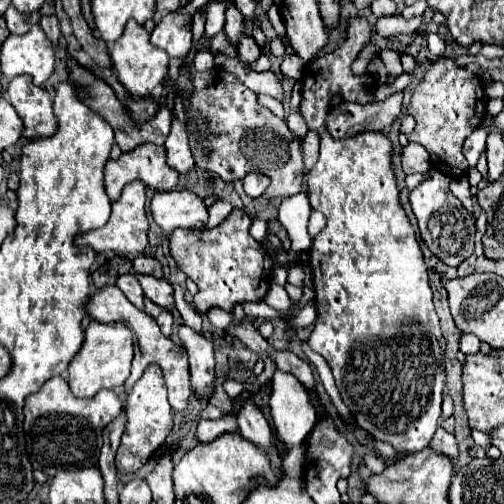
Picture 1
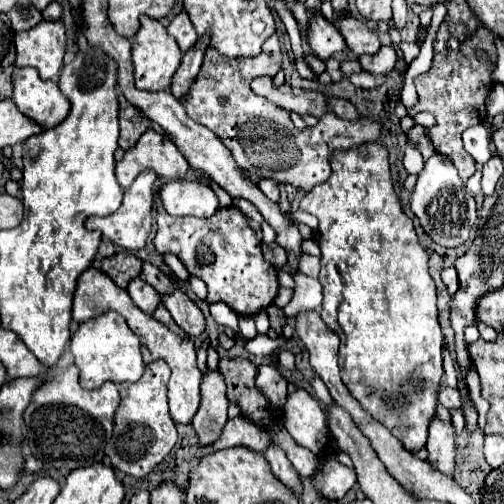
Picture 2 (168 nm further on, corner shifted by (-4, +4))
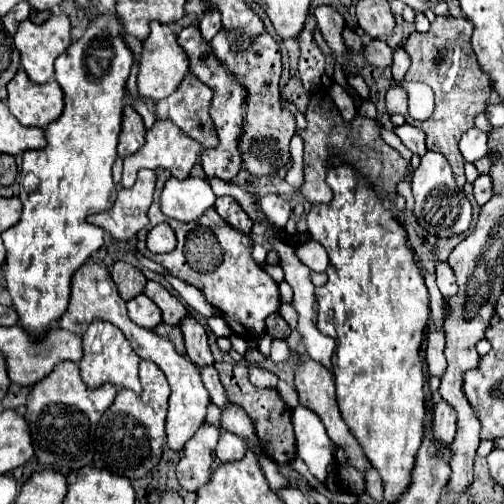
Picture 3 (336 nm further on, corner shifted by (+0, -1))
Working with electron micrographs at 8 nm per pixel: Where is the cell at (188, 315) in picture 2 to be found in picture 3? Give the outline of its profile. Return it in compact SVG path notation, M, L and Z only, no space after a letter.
M186 317L184 323L180 325L180 329L182 329L184 339L186 339L186 353L188 353L190 361L200 369L206 365L212 365L214 357L212 357L212 351L208 347L206 329L192 317Z

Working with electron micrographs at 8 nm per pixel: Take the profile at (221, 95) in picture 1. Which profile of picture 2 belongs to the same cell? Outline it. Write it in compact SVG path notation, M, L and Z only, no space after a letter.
M272 34L266 42L264 42L264 48L262 48L262 54L260 56L254 56L254 58L224 58L222 54L216 54L216 50L212 50L212 54L206 54L204 56L204 62L202 62L202 68L200 68L200 74L196 76L188 96L184 98L184 108L186 108L186 114L206 126L208 130L212 130L220 142L232 152L232 158L236 160L236 164L241 167L245 167L246 164L250 166L250 174L256 174L260 178L272 178L280 184L290 184L298 190L312 190L316 184L324 182L330 174L330 164L328 164L328 156L334 148L352 148L352 146L360 146L364 142L376 142L380 138L380 132L382 132L382 124L372 118L372 116L360 116L358 120L342 120L338 118L336 114L330 114L326 112L320 122L314 126L314 128L306 128L304 132L298 130L288 112L280 106L274 106L270 104L266 98L254 94L250 90L250 82L252 78L256 76L262 76L262 74L268 74L268 76L274 76L282 66L282 56L280 56L280 42L278 42L278 36Z

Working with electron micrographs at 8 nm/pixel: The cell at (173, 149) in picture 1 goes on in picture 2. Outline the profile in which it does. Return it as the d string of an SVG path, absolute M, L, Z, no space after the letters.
M196 42L194 48L190 52L186 52L182 56L182 64L178 66L174 78L172 78L172 84L170 84L170 92L172 96L178 98L178 102L182 102L190 90L190 86L194 84L198 72L200 72L200 66L202 66L202 58L204 58L204 42Z

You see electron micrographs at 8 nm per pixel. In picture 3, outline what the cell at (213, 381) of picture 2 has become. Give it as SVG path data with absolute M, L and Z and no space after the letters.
M206 423L188 441L188 447L184 447L182 457L176 465L176 477L188 493L198 493L198 489L210 481L218 435L220 431Z

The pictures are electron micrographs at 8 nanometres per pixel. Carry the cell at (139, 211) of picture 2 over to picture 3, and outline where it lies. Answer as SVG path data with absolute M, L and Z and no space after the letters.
M142 169L134 187L118 189L112 209L88 217L88 223L102 227L116 239L130 241L148 225L148 209L152 205L156 175L152 169Z

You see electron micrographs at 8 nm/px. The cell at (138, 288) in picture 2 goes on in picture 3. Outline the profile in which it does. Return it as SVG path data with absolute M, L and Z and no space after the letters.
M138 295L138 297L130 299L128 313L130 313L130 319L144 329L154 329L156 325L162 323L160 309L146 295Z

